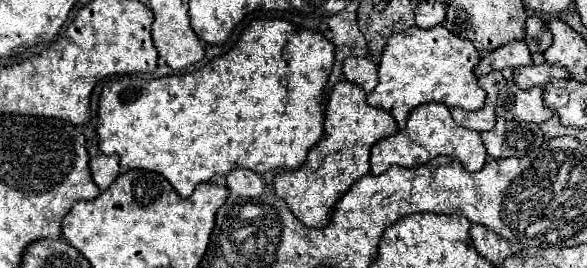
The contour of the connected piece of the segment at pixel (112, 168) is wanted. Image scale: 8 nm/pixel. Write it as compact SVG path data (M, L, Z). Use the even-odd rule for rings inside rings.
M101 151L95 153L95 157L89 161L89 167L91 167L91 175L93 175L93 181L97 183L97 187L101 191L105 191L111 181L115 181L115 177L121 173L121 167L119 167L119 155L103 155Z

